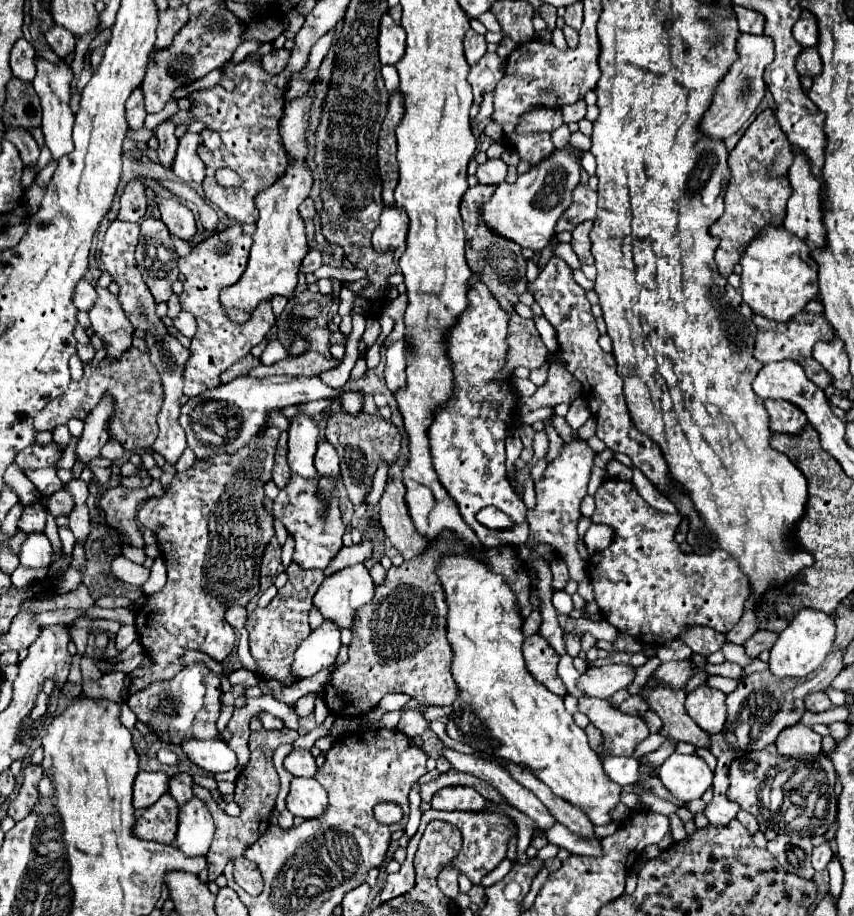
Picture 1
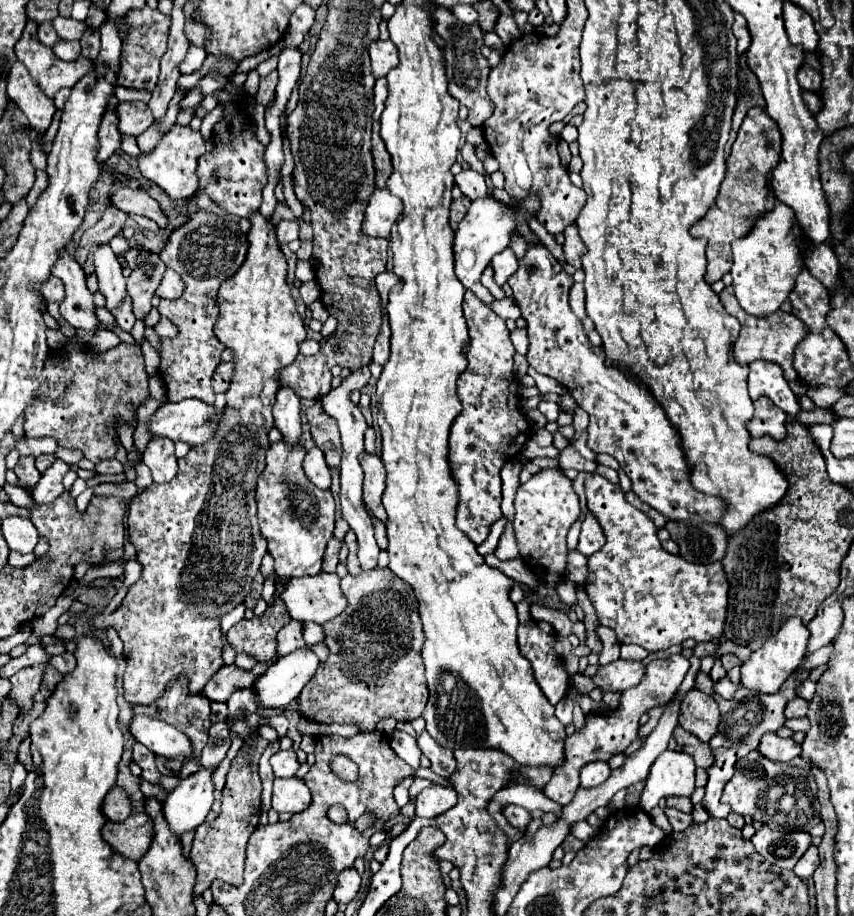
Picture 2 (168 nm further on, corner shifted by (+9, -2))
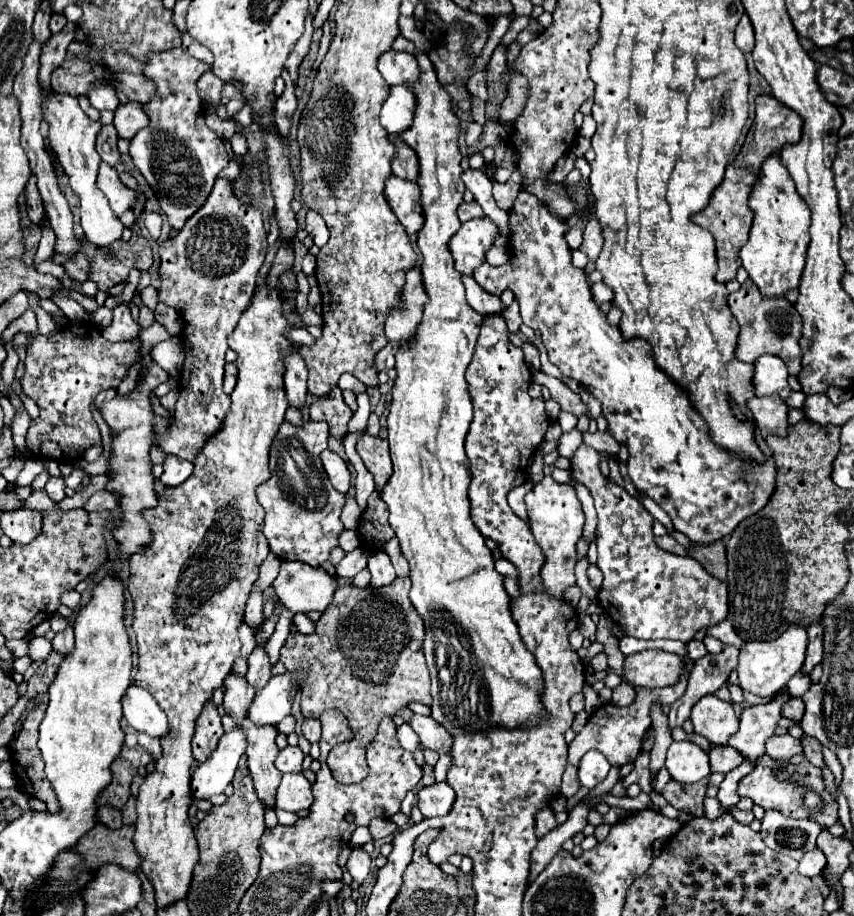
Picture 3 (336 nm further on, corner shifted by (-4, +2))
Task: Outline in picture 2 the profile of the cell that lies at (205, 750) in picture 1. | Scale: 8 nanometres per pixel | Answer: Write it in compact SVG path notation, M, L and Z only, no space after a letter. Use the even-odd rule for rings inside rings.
M132 716L128 732L136 742L144 744L148 750L152 750L158 756L174 758L182 754L188 760L192 758L188 736L162 720L150 716Z

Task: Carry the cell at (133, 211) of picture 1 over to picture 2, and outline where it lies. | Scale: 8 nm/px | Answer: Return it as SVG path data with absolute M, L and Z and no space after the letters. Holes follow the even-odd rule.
M110 206L110 208L104 212L104 216L100 218L100 222L94 224L90 230L86 230L86 232L82 234L82 238L80 238L80 242L78 242L78 248L76 248L76 252L74 252L76 262L78 262L80 266L84 266L90 248L92 248L94 244L110 242L110 240L120 232L120 228L124 226L126 218L128 218L126 212L118 212L118 208Z

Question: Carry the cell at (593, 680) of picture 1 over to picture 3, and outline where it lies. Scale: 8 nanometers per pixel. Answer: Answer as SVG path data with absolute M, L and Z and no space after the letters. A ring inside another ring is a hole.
M645 650L625 658L623 678L631 686L643 688L663 688L671 686L683 674L683 658L661 652L661 650Z

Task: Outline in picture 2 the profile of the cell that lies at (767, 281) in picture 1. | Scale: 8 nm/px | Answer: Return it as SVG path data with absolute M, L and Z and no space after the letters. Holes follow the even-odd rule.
M776 200L774 208L754 222L748 236L734 240L732 262L732 286L740 306L752 316L766 316L776 312L792 292L794 280L802 270L802 256L794 234L794 210Z

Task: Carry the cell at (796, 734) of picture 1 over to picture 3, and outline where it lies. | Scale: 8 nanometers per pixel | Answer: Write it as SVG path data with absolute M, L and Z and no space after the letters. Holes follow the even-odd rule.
M785 734L785 736L771 736L767 740L767 754L775 760L789 760L791 756L803 754L803 742Z

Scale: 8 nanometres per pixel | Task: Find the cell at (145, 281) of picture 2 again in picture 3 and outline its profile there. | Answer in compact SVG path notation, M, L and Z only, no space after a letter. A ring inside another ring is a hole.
M135 292L135 296L133 296L133 304L137 304L137 308L139 308L139 324L141 324L141 328L151 326L151 324L155 322L155 316L153 316L153 312L143 304L139 292Z

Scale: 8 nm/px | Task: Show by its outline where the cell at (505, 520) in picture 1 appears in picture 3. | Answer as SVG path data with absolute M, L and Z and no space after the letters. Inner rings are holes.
M545 476L531 488L531 492L525 496L525 504L531 522L531 532L545 558L545 564L541 568L545 592L555 600L563 600L563 592L575 586L575 574L573 574L577 562L575 544L583 534L585 512L575 494L575 488L571 484L559 484L551 476Z

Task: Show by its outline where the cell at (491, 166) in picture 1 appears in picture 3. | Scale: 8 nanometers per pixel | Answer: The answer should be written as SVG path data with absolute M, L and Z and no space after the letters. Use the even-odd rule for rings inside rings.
M465 170L463 172L463 182L467 186L467 190L473 192L475 196L475 202L483 208L483 212L499 226L501 230L501 236L503 238L511 238L511 226L507 224L509 220L509 212L507 210L501 210L497 204L495 204L495 198L493 198L493 182L491 178L483 172L483 170Z

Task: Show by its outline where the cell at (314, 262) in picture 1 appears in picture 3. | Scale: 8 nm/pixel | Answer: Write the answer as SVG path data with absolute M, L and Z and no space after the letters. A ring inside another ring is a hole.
M313 210L307 212L307 232L313 238L315 246L319 246L319 248L329 240L329 230L325 226L325 220Z

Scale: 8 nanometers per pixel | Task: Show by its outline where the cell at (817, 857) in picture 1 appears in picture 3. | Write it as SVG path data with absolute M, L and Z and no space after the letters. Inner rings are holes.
M815 848L815 850L811 850L811 852L807 852L805 856L803 856L803 860L799 862L799 874L803 874L803 876L807 876L807 878L813 878L813 876L819 876L821 872L823 872L823 868L825 868L825 854L819 850L819 848Z

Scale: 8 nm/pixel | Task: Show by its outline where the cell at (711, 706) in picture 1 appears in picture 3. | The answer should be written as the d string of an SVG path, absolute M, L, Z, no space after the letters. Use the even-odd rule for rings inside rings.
M715 694L703 696L691 712L695 732L705 736L711 744L727 744L729 736L739 730L739 718L733 712L731 702L719 700Z

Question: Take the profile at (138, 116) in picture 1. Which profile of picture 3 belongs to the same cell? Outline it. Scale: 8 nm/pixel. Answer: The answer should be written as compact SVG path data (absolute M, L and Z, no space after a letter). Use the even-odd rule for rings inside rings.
M107 124L101 128L101 132L97 134L97 152L101 156L101 160L109 166L115 166L119 162L119 150L117 150L117 132L113 124Z

